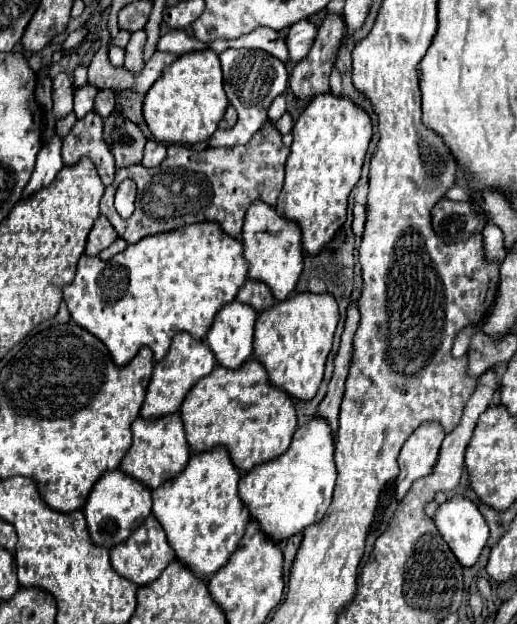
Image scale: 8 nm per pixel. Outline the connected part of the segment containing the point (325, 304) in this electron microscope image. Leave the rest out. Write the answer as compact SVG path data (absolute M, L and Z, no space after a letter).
M294 293L274 303L274 309L258 315L254 333L254 357L266 367L272 385L284 389L294 399L312 399L320 387L326 357L338 325L338 303L330 293Z

